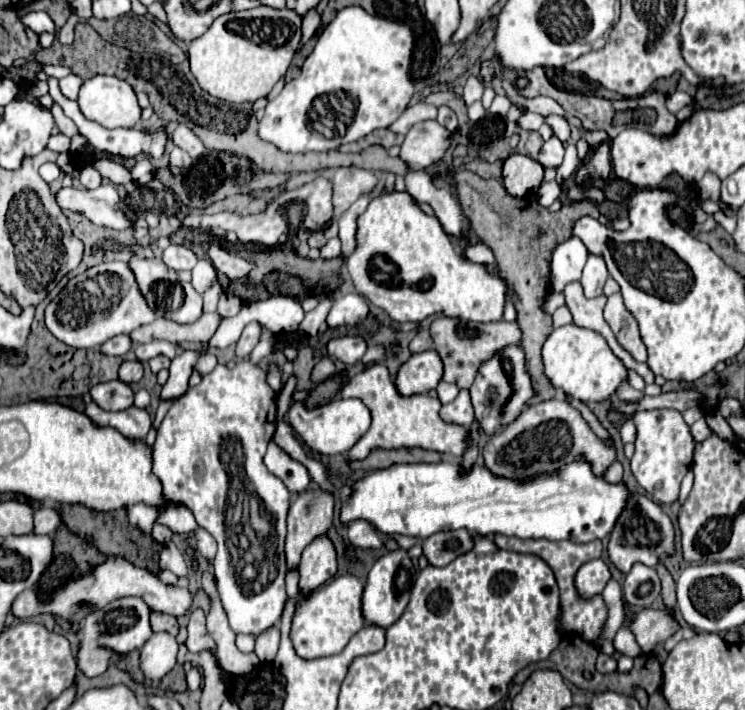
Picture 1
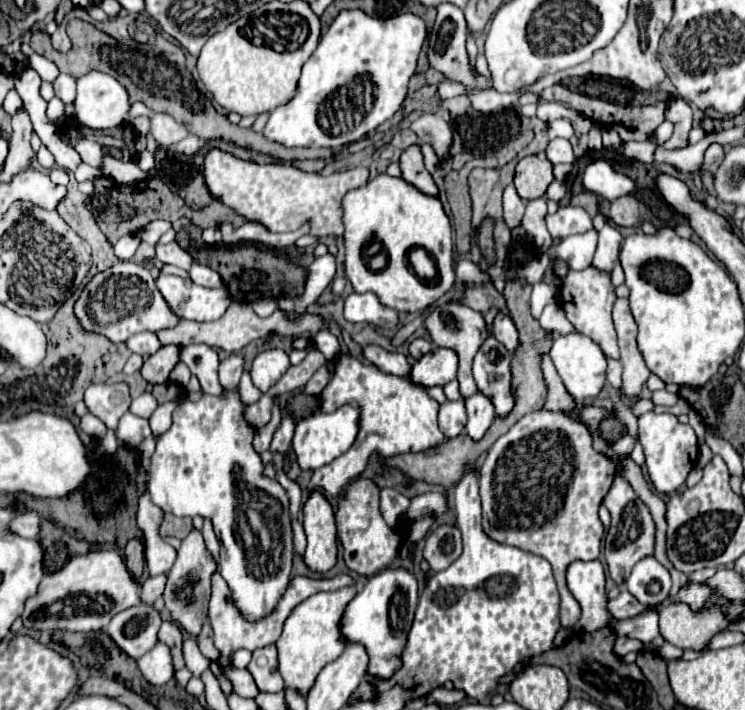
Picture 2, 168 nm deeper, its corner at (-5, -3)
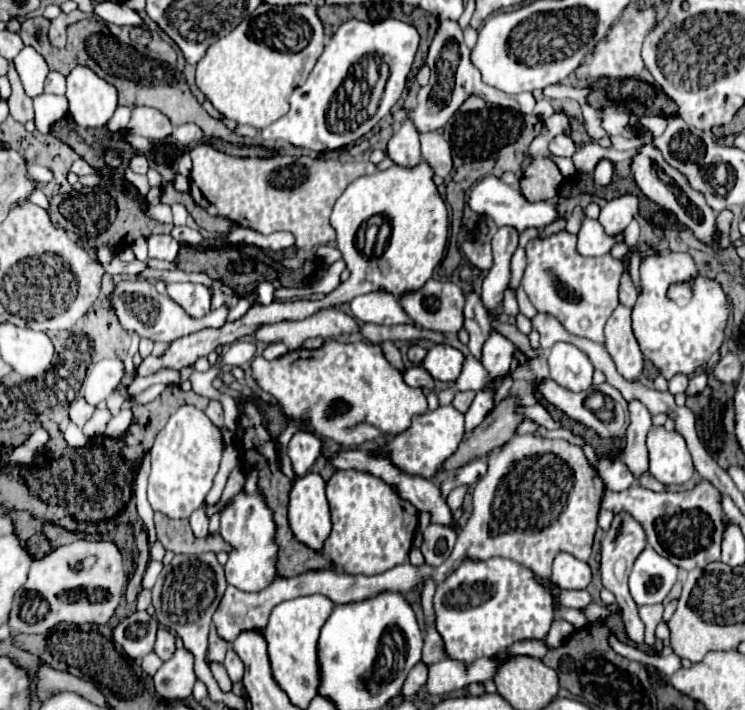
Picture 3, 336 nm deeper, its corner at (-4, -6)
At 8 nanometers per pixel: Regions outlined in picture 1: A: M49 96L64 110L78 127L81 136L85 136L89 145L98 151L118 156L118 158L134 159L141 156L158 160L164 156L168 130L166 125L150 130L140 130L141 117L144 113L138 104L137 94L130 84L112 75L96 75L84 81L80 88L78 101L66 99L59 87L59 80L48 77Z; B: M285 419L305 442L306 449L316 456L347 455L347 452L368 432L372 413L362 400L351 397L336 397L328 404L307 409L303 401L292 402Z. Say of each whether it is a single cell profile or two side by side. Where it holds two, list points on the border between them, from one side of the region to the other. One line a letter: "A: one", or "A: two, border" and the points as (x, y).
A: two, border (77, 101), (79, 110), (85, 117), (105, 127), (139, 126)
B: one

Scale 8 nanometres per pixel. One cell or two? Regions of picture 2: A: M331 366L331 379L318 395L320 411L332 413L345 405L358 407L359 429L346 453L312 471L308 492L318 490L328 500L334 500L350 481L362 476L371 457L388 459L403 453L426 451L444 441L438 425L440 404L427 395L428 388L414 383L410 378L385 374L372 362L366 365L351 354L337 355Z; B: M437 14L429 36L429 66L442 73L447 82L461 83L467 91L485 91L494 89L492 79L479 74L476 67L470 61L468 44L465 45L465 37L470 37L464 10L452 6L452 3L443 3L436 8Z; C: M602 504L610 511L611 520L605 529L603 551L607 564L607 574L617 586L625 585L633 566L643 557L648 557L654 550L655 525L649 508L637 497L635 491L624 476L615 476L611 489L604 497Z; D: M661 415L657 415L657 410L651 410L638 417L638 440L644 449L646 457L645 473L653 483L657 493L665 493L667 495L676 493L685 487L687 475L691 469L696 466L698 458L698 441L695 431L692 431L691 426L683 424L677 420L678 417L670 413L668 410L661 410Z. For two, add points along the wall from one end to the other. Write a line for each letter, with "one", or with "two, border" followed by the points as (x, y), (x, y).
A: one
B: one
C: one
D: one

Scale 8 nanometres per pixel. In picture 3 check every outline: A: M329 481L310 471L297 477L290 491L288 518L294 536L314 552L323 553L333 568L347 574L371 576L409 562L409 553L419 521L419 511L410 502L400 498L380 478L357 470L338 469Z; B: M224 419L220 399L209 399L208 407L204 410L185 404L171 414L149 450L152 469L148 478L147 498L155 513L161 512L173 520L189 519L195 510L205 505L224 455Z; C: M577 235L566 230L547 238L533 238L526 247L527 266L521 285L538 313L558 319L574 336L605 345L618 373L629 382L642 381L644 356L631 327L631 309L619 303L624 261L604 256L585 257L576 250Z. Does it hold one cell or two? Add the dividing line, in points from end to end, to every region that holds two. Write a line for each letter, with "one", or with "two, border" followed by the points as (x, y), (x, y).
A: two, border (326, 481), (324, 491), (329, 505), (331, 529), (323, 542), (323, 552)
B: two, border (203, 410), (205, 415), (221, 429)
C: two, border (619, 303), (604, 324), (605, 344)

